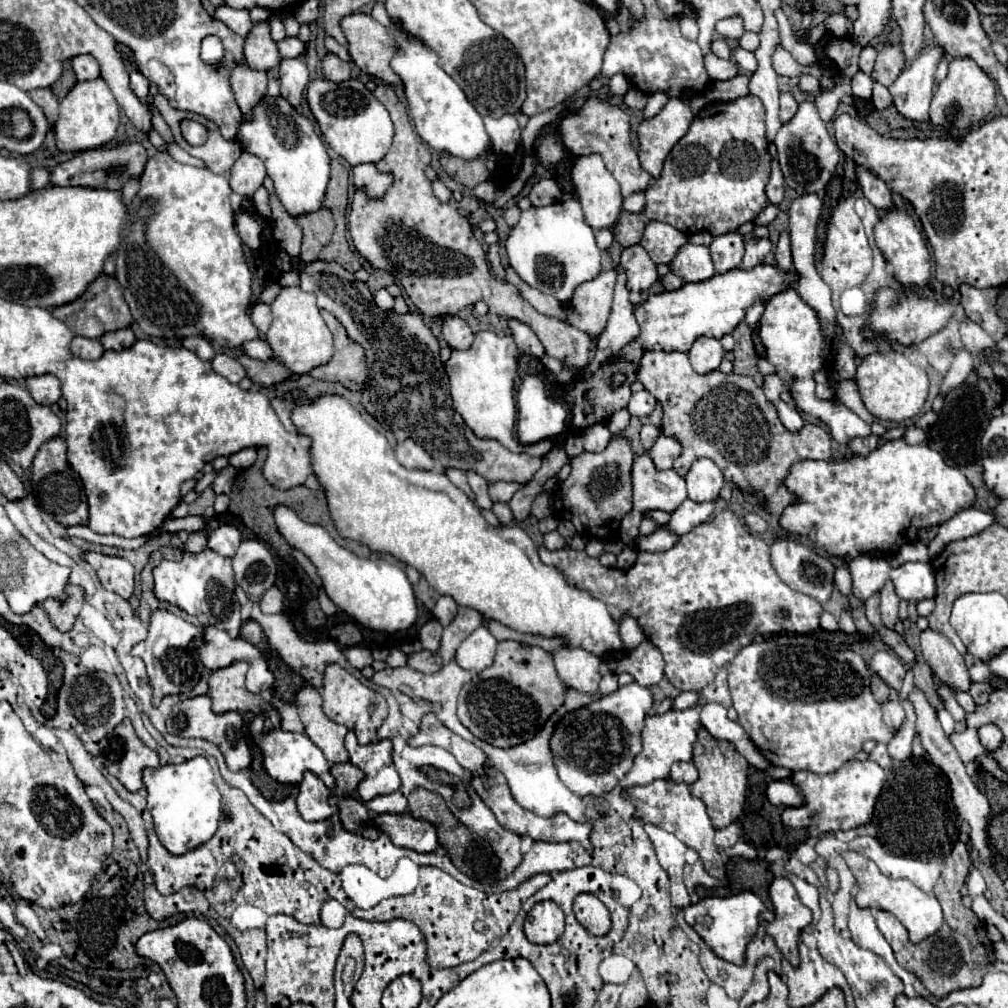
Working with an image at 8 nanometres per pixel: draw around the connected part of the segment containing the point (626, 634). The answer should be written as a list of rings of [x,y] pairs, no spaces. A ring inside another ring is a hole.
[[[623,617],[619,625],[619,633],[621,633],[621,641],[625,647],[637,647],[641,641],[645,641],[643,631],[633,617]]]

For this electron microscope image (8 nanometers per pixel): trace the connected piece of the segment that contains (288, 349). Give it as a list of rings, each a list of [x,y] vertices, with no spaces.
[[[283,287],[271,303],[271,309],[273,323],[265,333],[265,341],[271,345],[275,359],[281,361],[291,373],[309,373],[313,367],[325,365],[333,357],[333,335],[315,305],[315,293],[303,291],[301,287]]]

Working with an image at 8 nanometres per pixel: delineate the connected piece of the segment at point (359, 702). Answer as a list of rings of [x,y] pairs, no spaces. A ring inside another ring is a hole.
[[[329,663],[323,673],[323,711],[331,721],[355,731],[359,743],[371,743],[377,739],[377,729],[387,717],[387,703],[381,693],[365,687],[359,679],[355,679],[337,663]]]

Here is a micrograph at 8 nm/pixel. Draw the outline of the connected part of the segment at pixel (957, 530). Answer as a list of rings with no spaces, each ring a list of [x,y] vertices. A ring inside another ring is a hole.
[[[965,509],[959,515],[955,515],[953,519],[949,519],[947,523],[943,523],[939,527],[937,537],[929,543],[929,555],[935,557],[943,551],[943,547],[951,541],[957,539],[965,539],[971,535],[977,535],[979,531],[983,531],[985,527],[995,523],[995,515],[987,513],[987,511],[979,511],[979,509]]]

